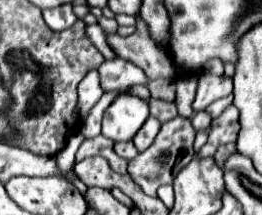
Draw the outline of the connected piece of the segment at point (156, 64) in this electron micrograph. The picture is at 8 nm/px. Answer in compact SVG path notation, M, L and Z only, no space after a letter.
M137 17L137 33L131 37L107 35L107 43L117 53L117 57L127 59L141 67L149 79L175 79L175 65L171 63L171 55L157 47L155 41L149 37L145 23Z

